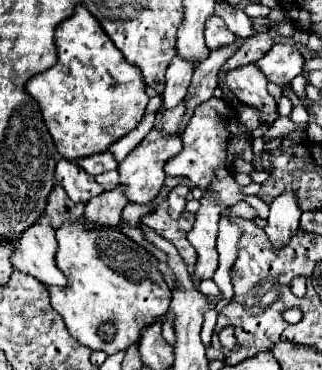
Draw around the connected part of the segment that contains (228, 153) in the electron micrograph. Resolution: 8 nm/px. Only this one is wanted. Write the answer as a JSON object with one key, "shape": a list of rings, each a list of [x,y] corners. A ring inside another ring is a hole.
{"shape":[[[212,97],[202,105],[198,105],[198,109],[194,109],[192,119],[182,131],[184,149],[166,163],[164,171],[166,175],[172,175],[172,177],[186,177],[192,185],[206,189],[212,181],[216,181],[218,169],[230,169],[232,173],[236,173],[234,163],[242,159],[244,149],[252,145],[250,135],[252,131],[244,127],[244,123],[238,119],[232,107],[222,97],[220,99]]]}

